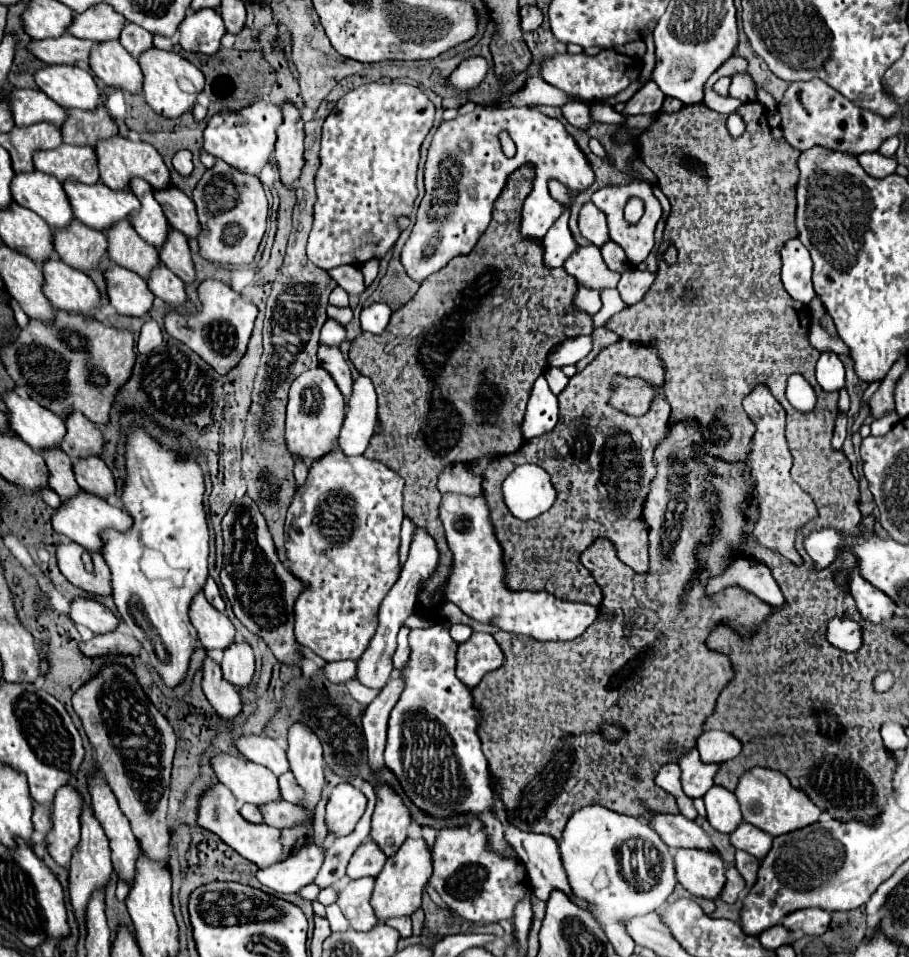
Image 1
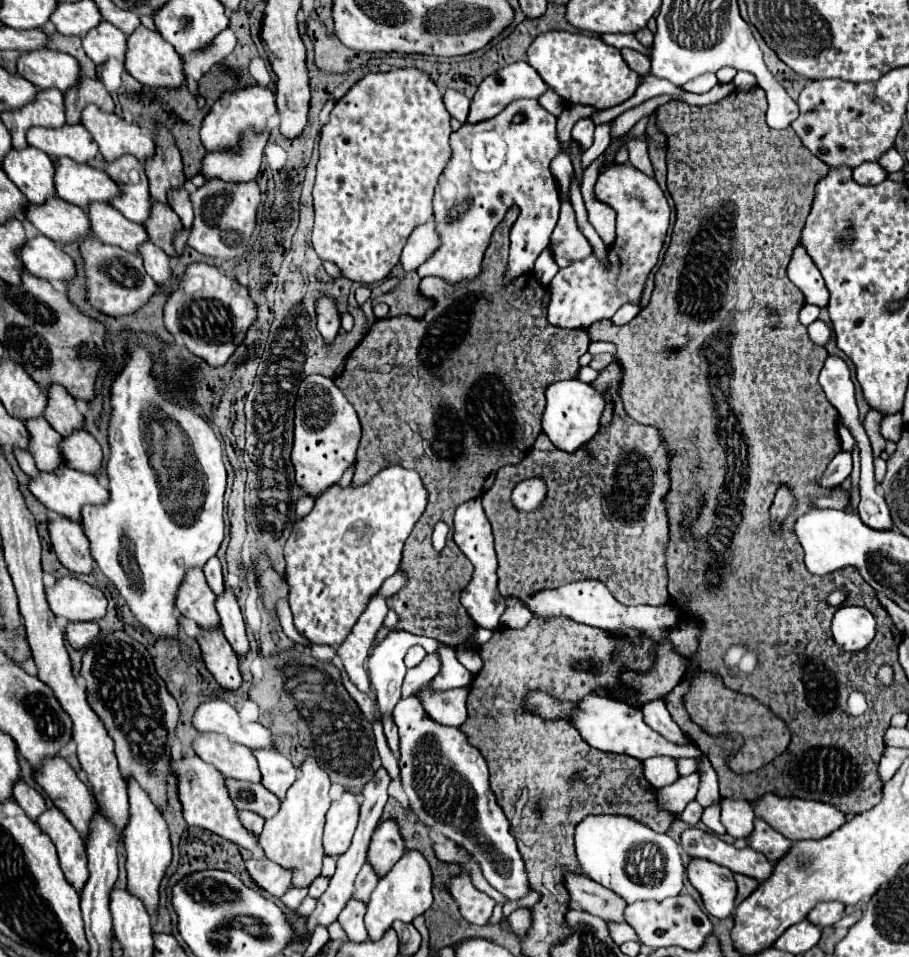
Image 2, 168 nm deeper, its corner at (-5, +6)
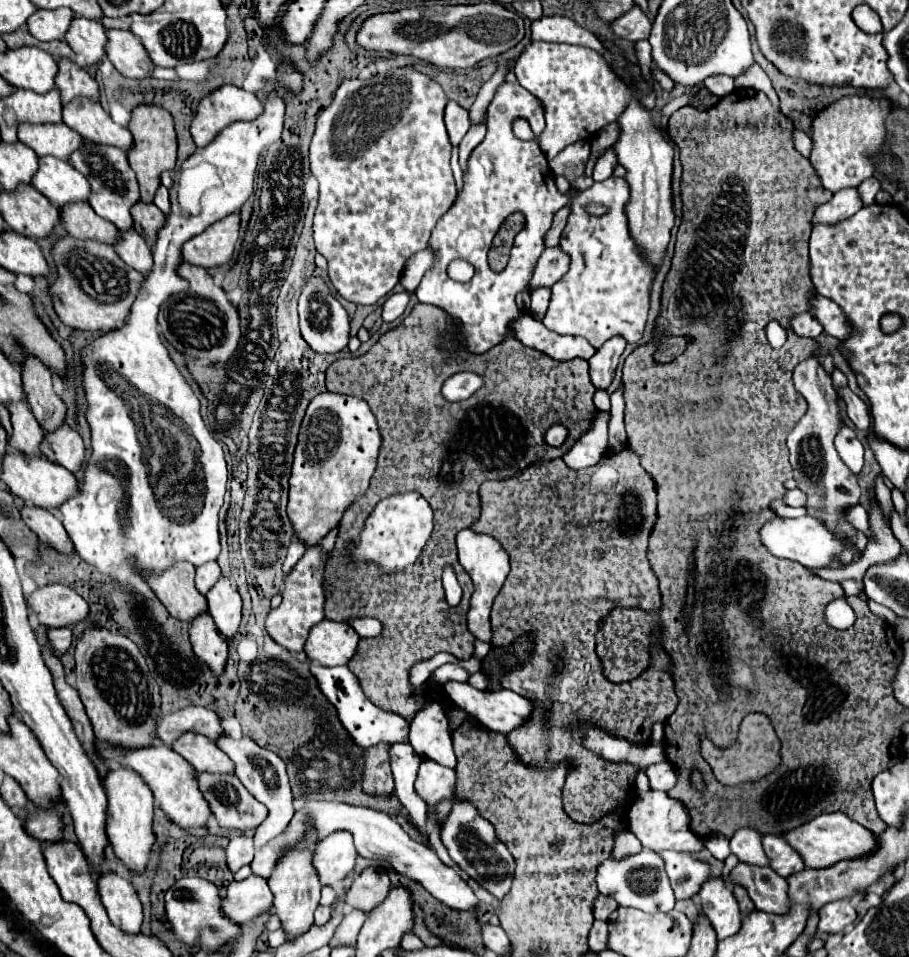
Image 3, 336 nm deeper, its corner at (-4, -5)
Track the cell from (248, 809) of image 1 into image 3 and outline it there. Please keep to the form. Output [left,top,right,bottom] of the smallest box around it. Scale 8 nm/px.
[227,833,255,873]

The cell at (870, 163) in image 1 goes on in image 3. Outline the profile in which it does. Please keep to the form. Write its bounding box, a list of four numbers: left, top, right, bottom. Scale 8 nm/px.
[813,187,863,223]

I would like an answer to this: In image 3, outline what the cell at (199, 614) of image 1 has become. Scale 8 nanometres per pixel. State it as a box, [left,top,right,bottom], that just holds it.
[147,563,207,623]

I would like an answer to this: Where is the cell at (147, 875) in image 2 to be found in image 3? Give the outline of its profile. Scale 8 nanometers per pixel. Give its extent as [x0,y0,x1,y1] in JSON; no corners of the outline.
[103,767,155,875]

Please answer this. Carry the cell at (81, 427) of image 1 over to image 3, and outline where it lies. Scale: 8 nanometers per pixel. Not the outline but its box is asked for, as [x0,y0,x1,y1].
[21,355,67,433]

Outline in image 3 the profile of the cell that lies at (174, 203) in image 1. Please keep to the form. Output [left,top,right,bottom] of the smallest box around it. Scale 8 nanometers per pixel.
[127,107,177,203]

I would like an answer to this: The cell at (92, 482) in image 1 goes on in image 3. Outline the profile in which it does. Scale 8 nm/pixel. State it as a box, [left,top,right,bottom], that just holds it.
[41,425,85,473]

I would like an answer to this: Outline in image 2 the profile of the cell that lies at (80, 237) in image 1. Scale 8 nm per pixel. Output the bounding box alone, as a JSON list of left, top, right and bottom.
[26,196,90,242]

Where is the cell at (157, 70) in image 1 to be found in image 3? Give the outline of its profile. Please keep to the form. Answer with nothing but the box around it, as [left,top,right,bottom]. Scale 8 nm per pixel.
[107,29,155,79]

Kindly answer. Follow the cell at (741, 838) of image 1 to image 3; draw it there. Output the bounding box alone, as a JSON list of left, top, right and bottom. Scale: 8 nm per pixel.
[763,835,805,877]

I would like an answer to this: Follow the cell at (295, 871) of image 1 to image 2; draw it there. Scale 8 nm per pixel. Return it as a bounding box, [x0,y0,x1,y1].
[244,856,292,898]

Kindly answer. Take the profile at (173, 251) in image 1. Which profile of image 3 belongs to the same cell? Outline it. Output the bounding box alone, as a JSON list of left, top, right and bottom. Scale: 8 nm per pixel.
[133,203,165,247]

